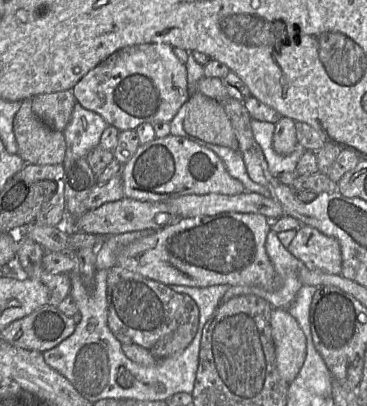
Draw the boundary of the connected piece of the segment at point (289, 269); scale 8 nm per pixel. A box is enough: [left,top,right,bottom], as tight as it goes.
[222,229,306,309]

